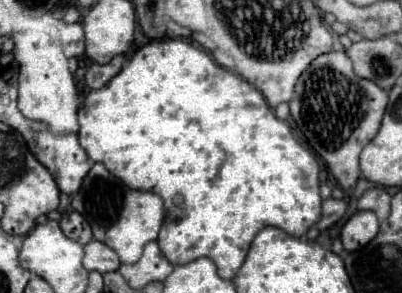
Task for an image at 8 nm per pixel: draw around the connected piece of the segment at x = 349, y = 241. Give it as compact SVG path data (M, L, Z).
M372 211L354 213L348 219L348 223L342 227L342 233L340 233L344 249L350 253L350 251L358 251L366 247L378 233L378 227L380 227L378 217Z

